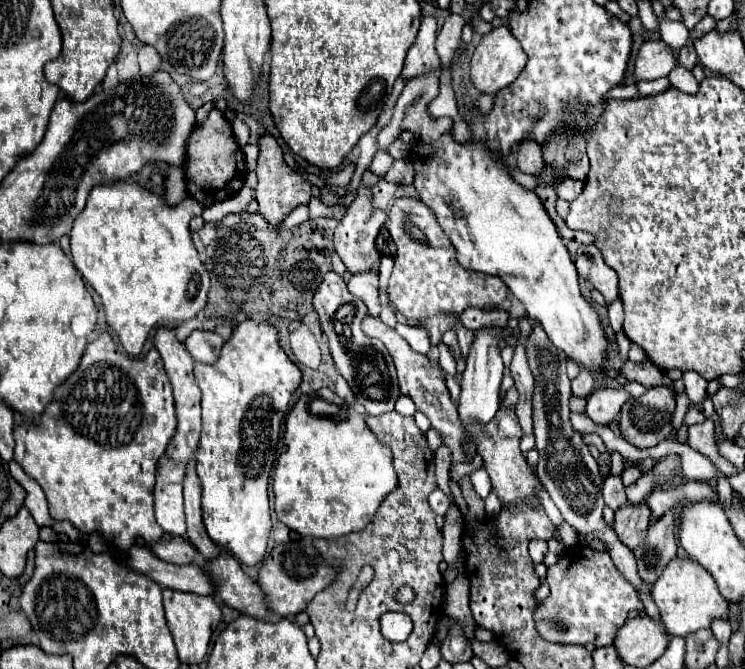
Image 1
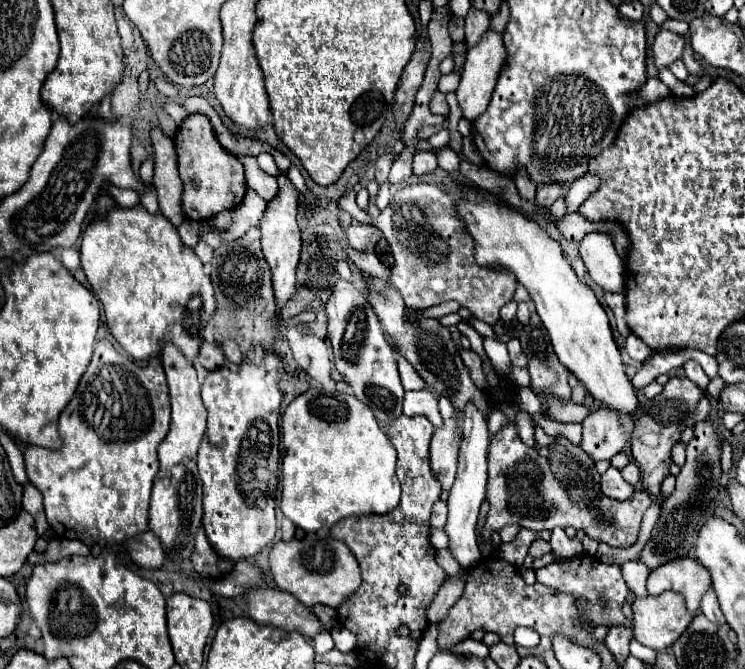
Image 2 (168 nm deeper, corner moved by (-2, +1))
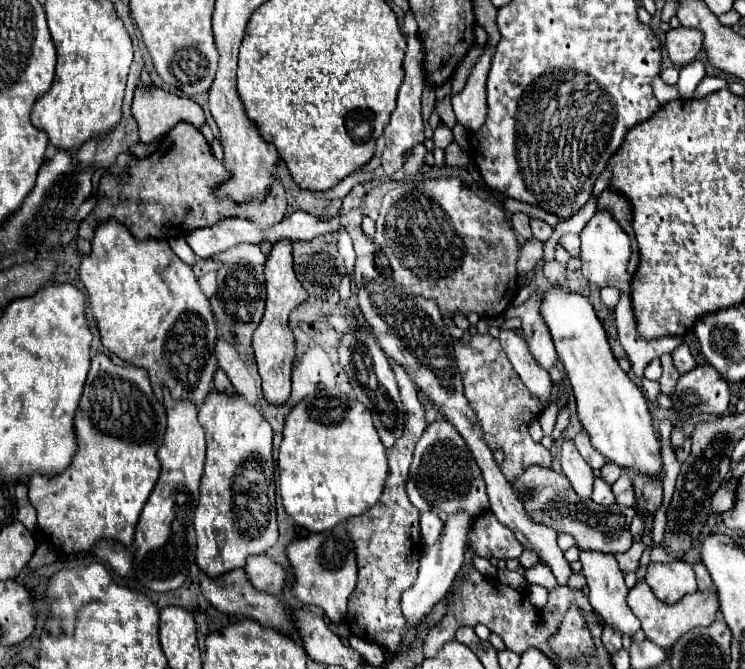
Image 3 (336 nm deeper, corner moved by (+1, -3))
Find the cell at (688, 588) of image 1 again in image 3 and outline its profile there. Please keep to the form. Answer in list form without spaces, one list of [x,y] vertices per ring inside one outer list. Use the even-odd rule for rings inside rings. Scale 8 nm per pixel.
[[[687,561],[653,563],[647,569],[645,581],[663,603],[677,603],[685,593],[697,591],[695,573]]]

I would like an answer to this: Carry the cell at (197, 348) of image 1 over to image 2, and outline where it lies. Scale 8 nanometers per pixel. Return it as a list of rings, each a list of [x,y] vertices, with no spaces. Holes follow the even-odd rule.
[[[202,341],[200,351],[198,351],[198,365],[202,365],[206,371],[212,371],[224,363],[224,353],[222,345],[218,341]]]

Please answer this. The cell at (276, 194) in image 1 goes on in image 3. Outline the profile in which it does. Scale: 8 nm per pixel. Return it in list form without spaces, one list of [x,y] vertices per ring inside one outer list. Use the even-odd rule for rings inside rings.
[[[279,241],[273,245],[271,255],[265,263],[265,283],[267,283],[267,305],[259,327],[253,333],[253,349],[257,359],[257,369],[263,379],[263,397],[271,405],[285,405],[291,395],[291,369],[295,361],[295,337],[287,325],[289,313],[309,299],[303,285],[297,281],[293,271],[291,241]]]

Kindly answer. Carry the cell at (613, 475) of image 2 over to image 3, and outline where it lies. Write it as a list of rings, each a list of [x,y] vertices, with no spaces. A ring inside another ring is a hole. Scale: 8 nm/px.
[[[601,477],[595,479],[595,485],[593,485],[593,497],[591,497],[595,503],[599,505],[613,505],[615,503],[615,497],[611,493],[611,485],[605,483]]]

